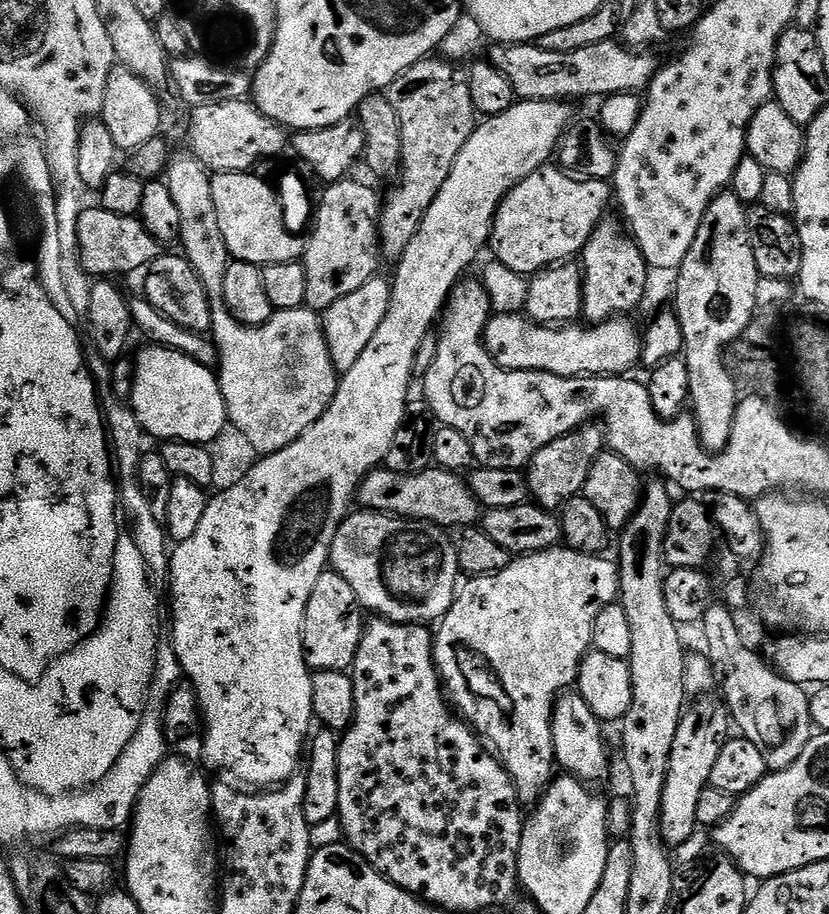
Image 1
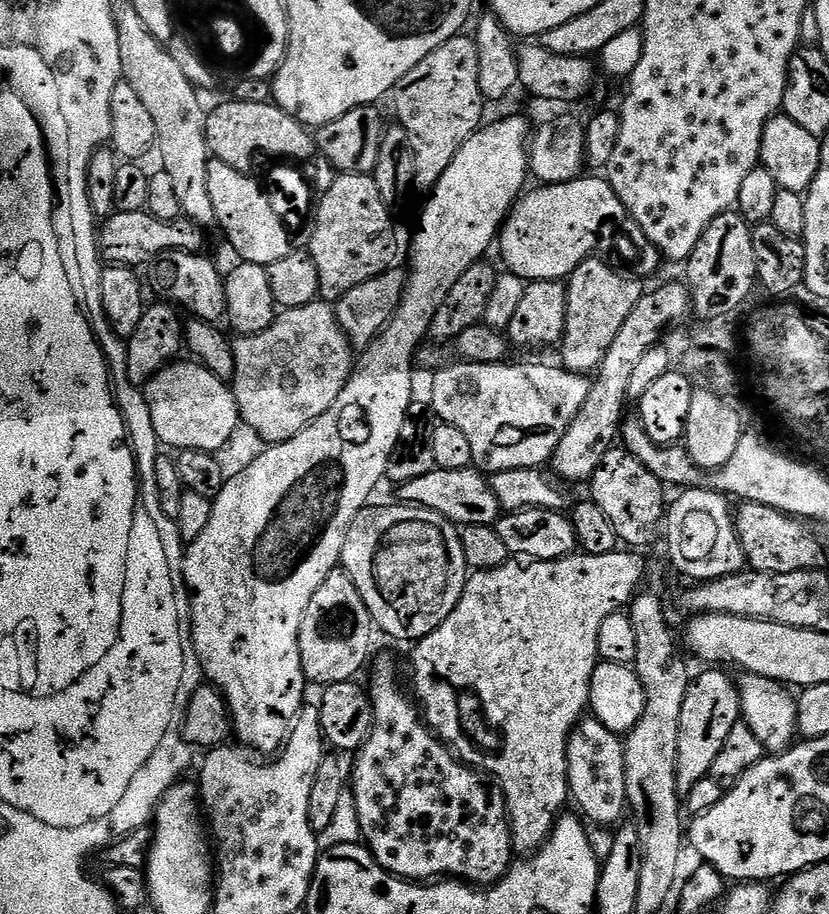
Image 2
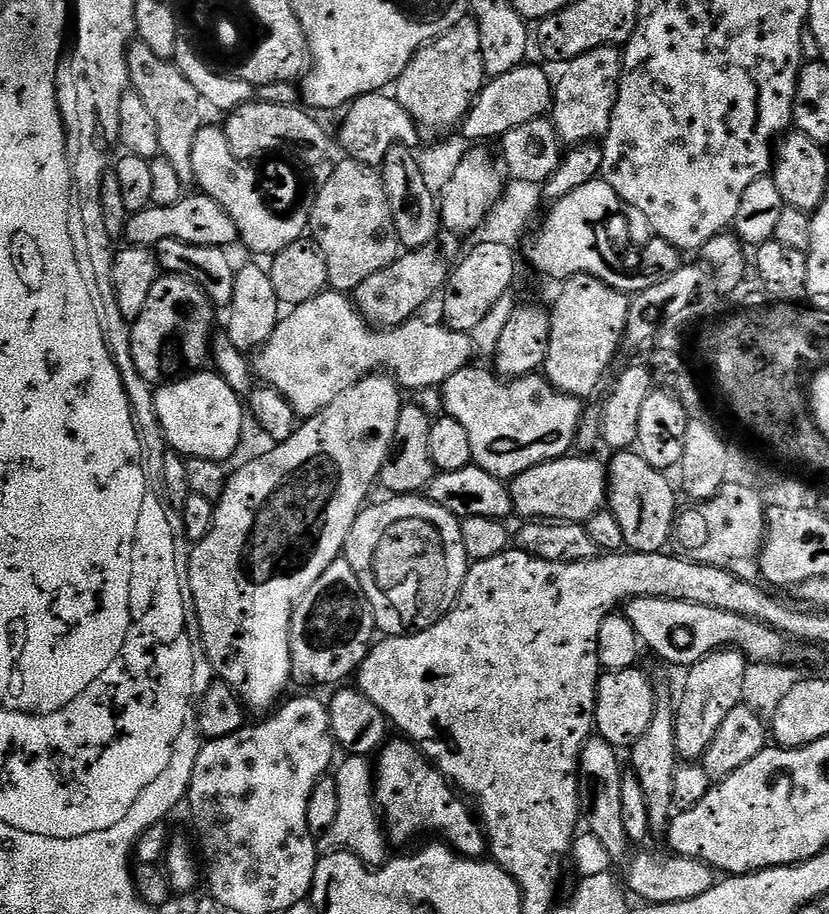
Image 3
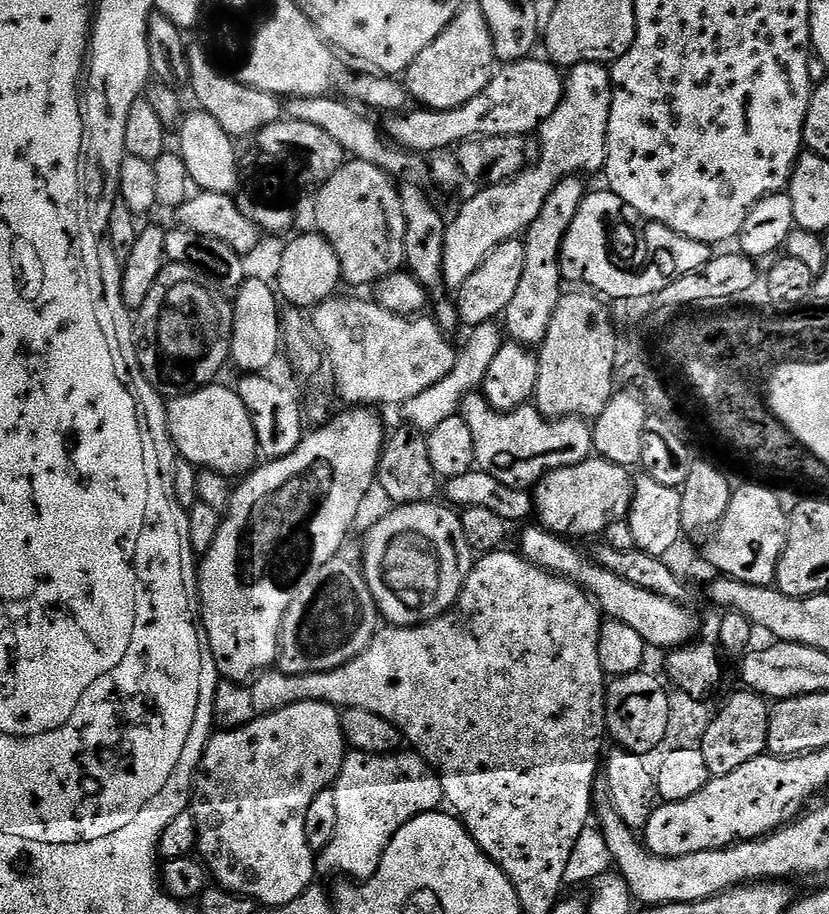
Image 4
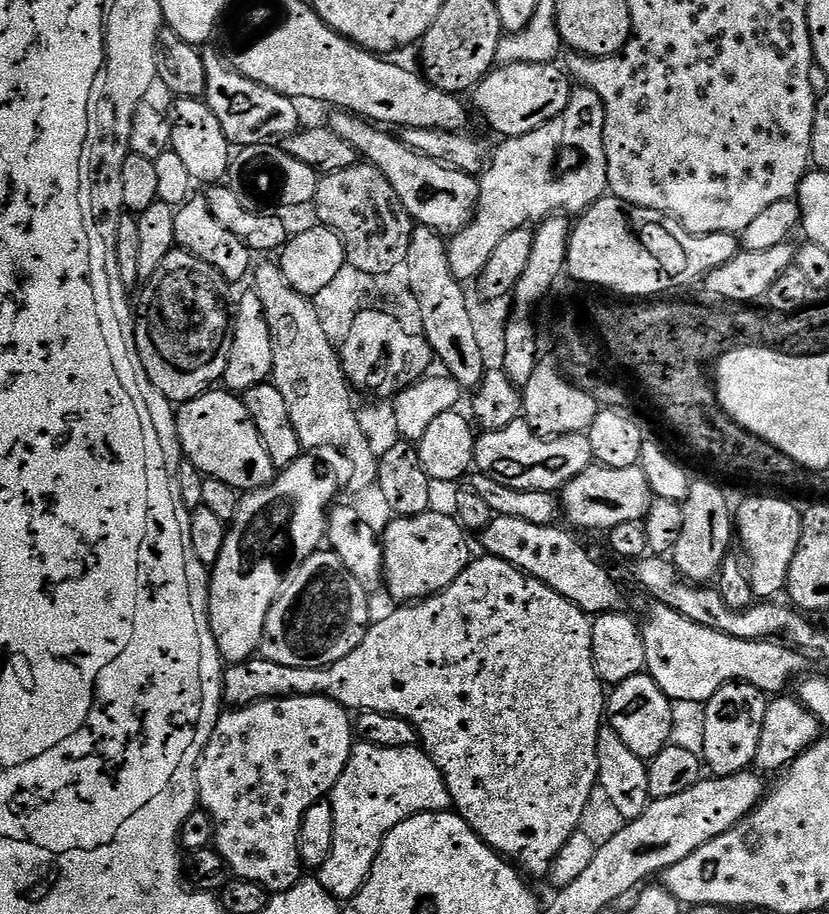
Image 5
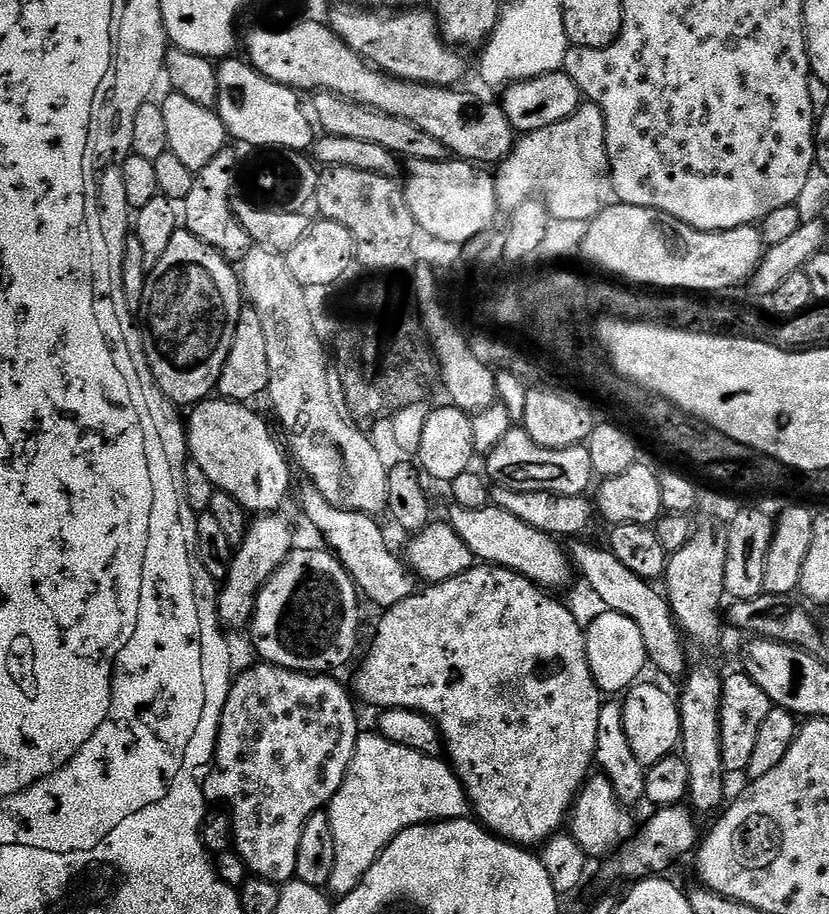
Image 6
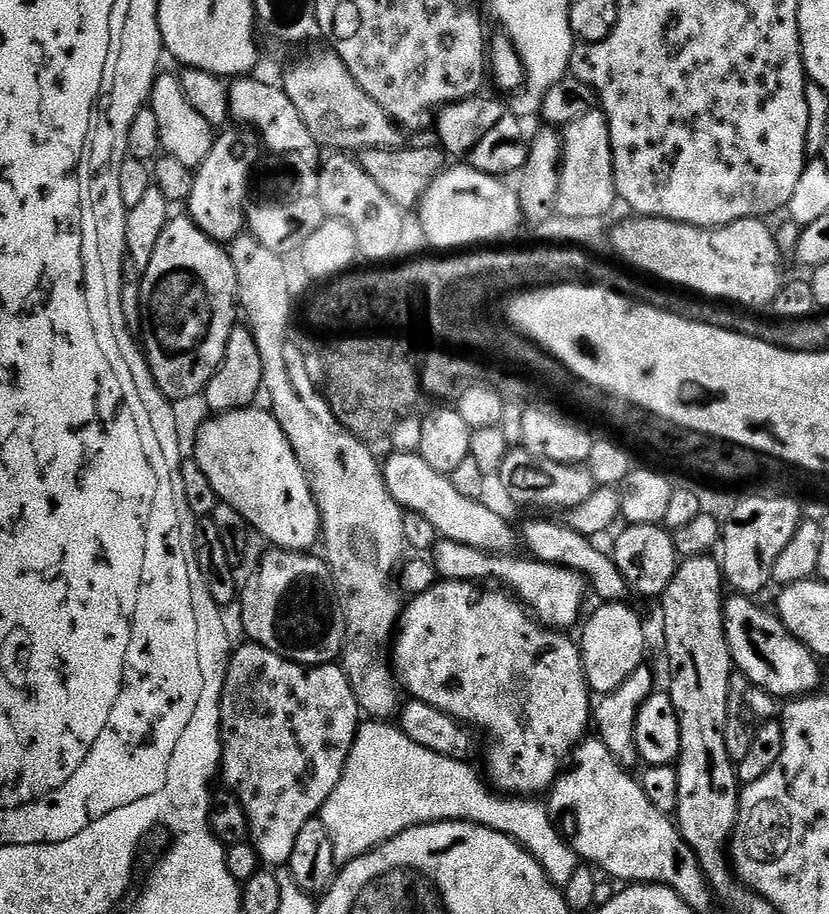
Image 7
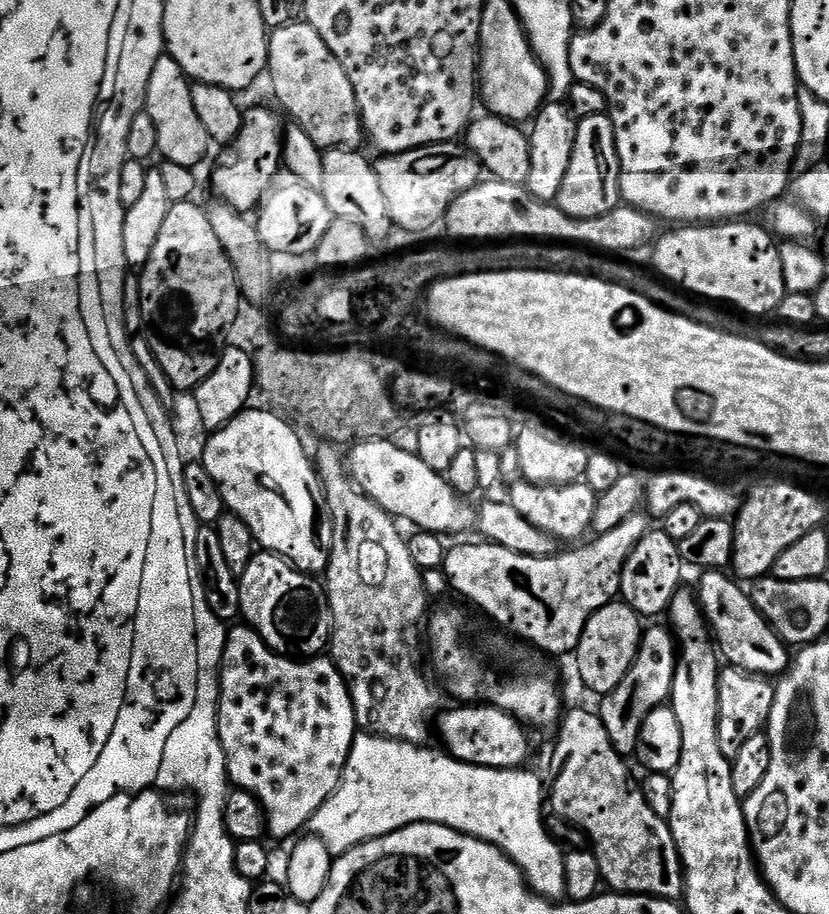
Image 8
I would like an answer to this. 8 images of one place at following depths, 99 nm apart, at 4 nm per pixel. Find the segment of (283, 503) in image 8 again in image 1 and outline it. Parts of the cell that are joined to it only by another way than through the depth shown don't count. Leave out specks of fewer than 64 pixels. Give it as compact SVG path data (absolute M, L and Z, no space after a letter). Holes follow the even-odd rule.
M148 346L140 352L140 357L134 360L134 395L130 400L130 407L136 413L144 432L149 437L157 436L160 442L181 440L191 444L210 445L218 438L229 423L228 408L222 398L222 390L217 373L199 364L194 358L176 352L172 348L163 346Z

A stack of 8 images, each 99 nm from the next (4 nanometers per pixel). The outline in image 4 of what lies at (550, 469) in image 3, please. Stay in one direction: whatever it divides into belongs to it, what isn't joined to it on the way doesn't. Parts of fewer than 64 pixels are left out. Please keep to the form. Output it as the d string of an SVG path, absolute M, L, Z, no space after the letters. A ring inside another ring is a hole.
M589 458L541 476L534 486L534 516L539 527L556 536L599 537L612 520L625 519L632 501L634 476L629 469L609 460Z

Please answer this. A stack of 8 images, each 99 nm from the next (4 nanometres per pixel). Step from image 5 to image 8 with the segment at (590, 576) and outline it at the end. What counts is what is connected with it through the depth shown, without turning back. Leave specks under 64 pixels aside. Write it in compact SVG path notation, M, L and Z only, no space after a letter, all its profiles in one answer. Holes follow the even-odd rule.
M391 439L362 440L351 445L350 452L352 457L349 455L346 463L352 479L393 518L409 520L421 532L445 534L467 530L470 524L469 501L455 492L441 473L430 470L416 453L394 446Z

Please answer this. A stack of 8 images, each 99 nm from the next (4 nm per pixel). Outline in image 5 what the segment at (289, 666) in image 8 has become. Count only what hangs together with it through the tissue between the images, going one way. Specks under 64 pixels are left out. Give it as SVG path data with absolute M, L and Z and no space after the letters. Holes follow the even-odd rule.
M287 696L277 700L263 700L257 704L251 704L245 708L234 708L221 711L217 718L217 724L213 733L206 737L208 745L199 753L200 765L196 767L194 779L195 791L198 793L198 804L203 811L210 814L216 831L216 852L222 854L229 873L237 880L246 882L258 882L258 886L267 888L269 893L279 894L290 890L302 878L302 865L300 862L300 823L310 806L314 802L325 799L331 793L332 787L338 782L342 770L352 753L354 743L354 720L349 709L343 708L338 702L334 702L325 696Z

